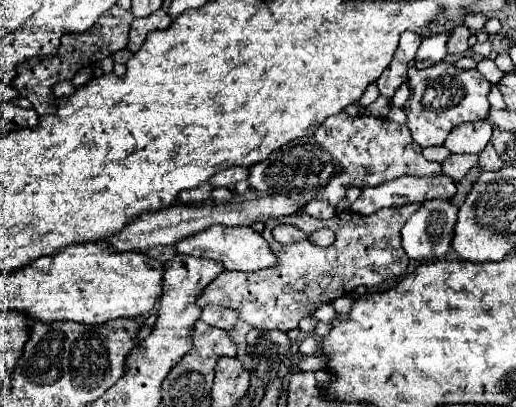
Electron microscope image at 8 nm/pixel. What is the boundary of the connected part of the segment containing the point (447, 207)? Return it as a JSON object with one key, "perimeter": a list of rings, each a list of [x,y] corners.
{"perimeter":[[[424,200],[422,208],[418,208],[418,212],[414,212],[414,216],[410,216],[410,220],[402,228],[402,246],[406,254],[418,262],[444,258],[450,252],[456,212],[458,212],[458,206],[452,204],[452,200],[428,200],[428,202]]]}

